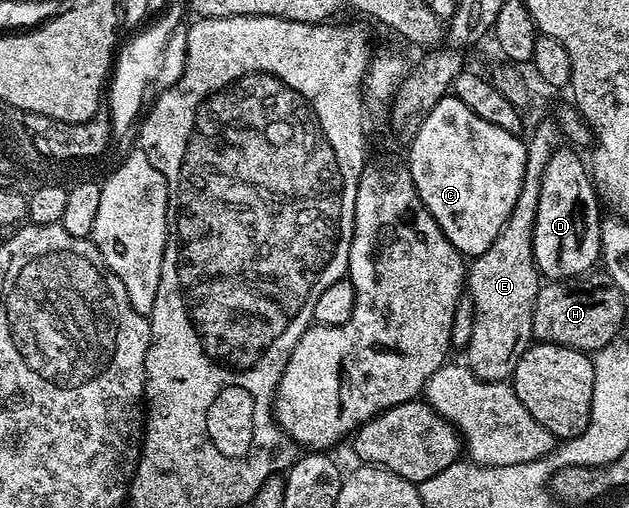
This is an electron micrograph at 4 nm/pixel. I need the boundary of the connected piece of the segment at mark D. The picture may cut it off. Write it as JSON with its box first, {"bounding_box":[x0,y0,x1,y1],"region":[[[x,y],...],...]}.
{"bounding_box":[534,147,601,281],"region":[[[562,147],[549,159],[541,179],[541,196],[538,197],[537,217],[534,223],[534,259],[540,274],[551,281],[578,278],[588,274],[600,260],[600,221],[601,203],[595,190],[594,180],[590,176],[586,162],[581,161],[574,148]]]}

